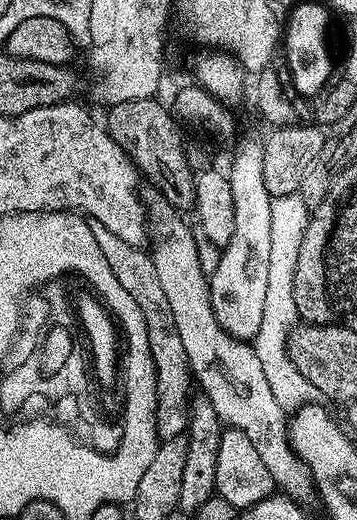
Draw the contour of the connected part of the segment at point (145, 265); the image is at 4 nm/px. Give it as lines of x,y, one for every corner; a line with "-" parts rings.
103,230
100,235
100,253
104,253
108,265
116,269
126,267
124,282
132,301
140,305
140,313
146,318
148,329
148,349
152,349
152,365
156,371
156,425
159,440
174,439
186,430
188,406
192,398
192,376
188,365
188,353
184,353
184,344
180,342
180,332
176,330
176,317
172,317
172,308
168,305
168,296
160,286
160,277
156,277
156,265
145,250
128,245
128,241
118,241
116,233

